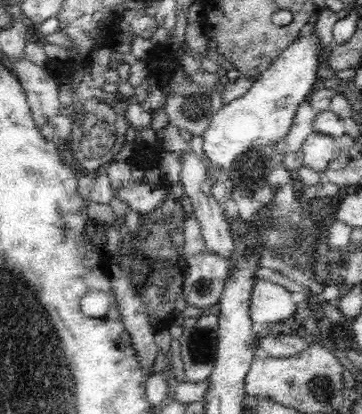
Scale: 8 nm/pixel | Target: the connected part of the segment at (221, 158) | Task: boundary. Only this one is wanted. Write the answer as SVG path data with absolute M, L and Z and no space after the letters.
M315 32L300 35L289 44L271 66L262 72L245 95L219 109L204 132L204 158L229 173L235 160L251 149L275 147L288 135L293 119L303 101L309 99L317 81L321 44Z

